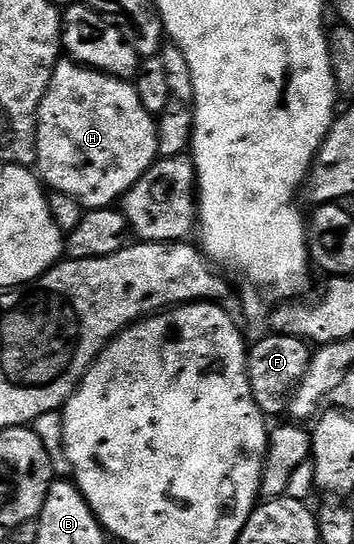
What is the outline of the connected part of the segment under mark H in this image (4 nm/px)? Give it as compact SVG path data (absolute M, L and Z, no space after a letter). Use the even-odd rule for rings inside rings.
M62 59L58 61L55 71L51 75L51 83L39 103L39 111L37 112L37 163L35 169L39 174L40 180L44 182L52 192L71 195L71 199L79 202L86 211L90 209L107 209L114 203L120 202L125 192L152 167L153 162L158 160L158 157L156 120L149 114L147 107L143 107L143 102L139 100L139 91L135 91L132 83L119 77L112 77L106 73L101 73L97 69L89 69L85 65L77 64L77 62L72 59Z

